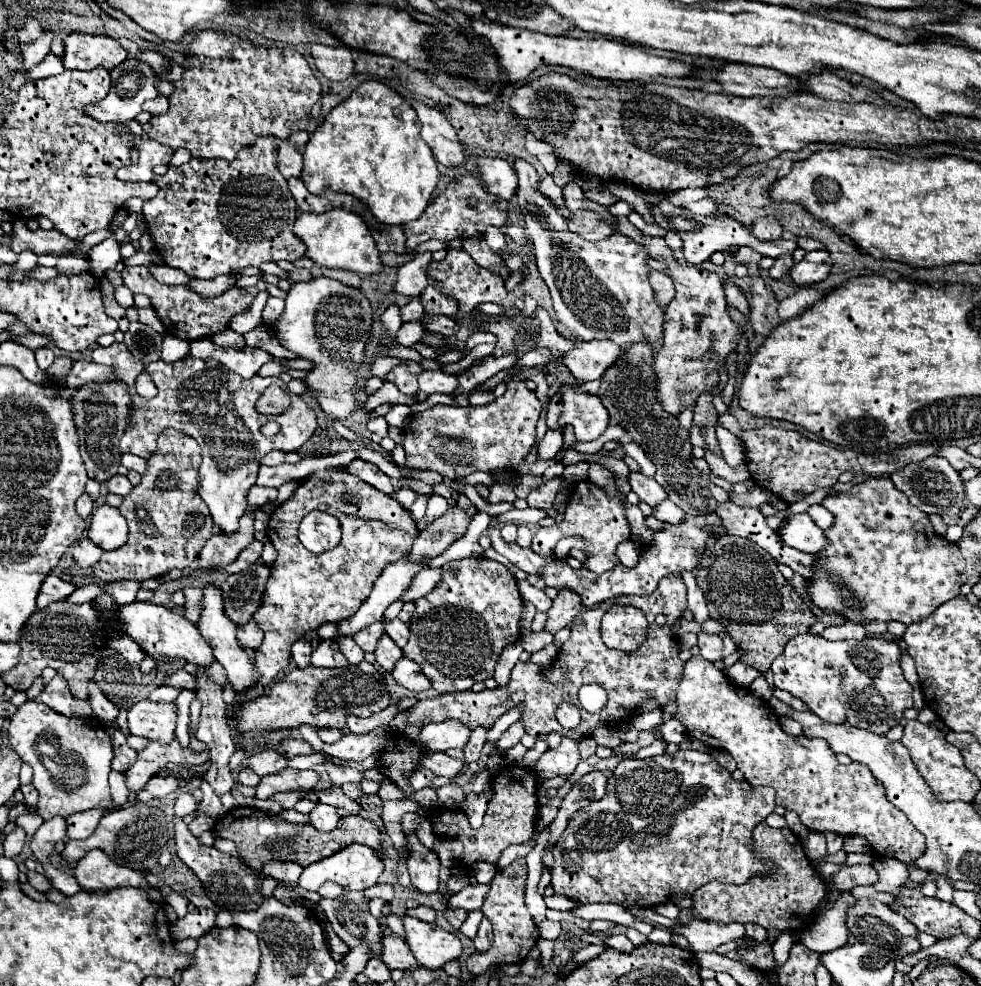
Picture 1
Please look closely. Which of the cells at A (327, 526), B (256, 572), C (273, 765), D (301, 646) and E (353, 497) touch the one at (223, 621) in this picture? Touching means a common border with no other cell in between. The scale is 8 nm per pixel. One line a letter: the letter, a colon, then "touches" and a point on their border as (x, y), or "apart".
A: apart
B: touches (223, 608)
C: apart
D: apart
E: touches (255, 682)

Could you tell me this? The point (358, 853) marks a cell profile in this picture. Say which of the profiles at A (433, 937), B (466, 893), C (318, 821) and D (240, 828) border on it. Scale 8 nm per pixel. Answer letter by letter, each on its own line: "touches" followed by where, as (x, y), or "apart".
A: apart
B: apart
C: apart
D: touches (341, 849)

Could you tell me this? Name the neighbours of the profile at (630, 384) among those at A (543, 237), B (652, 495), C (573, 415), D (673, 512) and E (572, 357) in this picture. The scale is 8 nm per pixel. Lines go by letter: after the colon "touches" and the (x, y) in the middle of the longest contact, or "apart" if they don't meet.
A: touches (640, 341)
B: touches (661, 486)
C: touches (605, 408)
D: touches (677, 505)
E: touches (613, 364)

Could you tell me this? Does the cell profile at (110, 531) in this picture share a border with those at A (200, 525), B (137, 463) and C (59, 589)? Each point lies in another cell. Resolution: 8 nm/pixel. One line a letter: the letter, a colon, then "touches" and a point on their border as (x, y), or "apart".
A: touches (127, 534)
B: apart
C: apart

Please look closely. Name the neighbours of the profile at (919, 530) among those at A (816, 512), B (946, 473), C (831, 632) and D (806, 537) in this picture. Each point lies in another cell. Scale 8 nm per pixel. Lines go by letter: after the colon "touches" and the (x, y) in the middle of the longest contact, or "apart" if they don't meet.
A: touches (832, 516)
B: touches (907, 498)
C: touches (853, 622)
D: touches (825, 544)

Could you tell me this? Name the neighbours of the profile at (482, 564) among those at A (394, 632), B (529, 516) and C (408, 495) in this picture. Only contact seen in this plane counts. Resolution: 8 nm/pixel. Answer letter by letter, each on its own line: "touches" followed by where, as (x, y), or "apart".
A: touches (409, 635)
B: apart
C: apart

